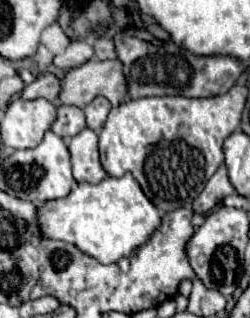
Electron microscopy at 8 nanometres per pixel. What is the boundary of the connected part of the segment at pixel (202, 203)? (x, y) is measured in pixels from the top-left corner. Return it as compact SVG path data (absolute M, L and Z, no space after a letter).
M222 164L216 174L208 180L206 188L200 192L200 196L194 200L194 212L198 214L208 214L210 210L214 210L226 196L234 194L234 186L228 180L228 172L226 166Z

